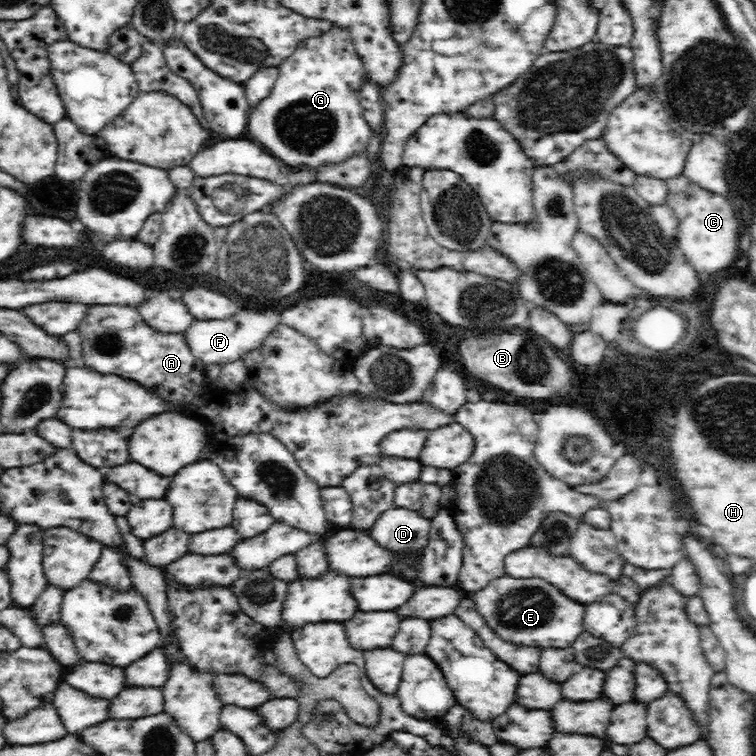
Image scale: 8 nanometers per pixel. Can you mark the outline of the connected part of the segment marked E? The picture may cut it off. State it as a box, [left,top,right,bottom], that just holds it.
[472,576,585,648]

